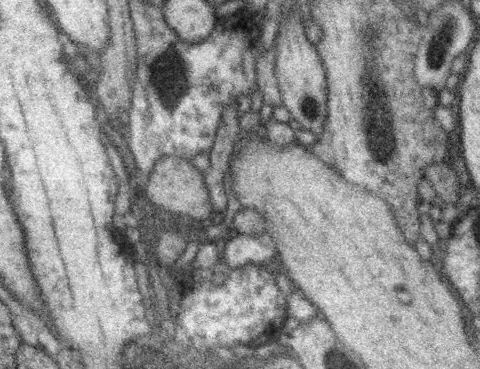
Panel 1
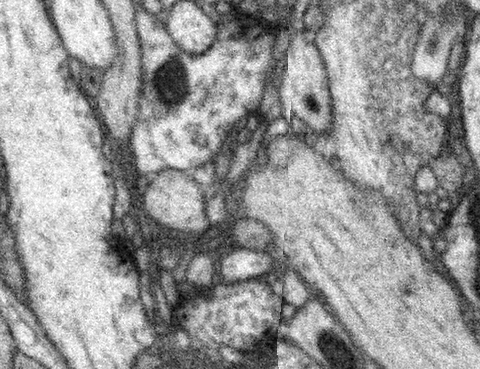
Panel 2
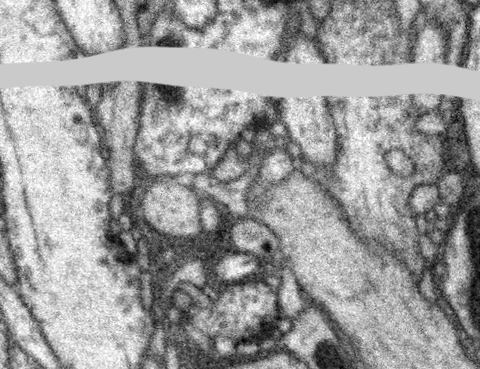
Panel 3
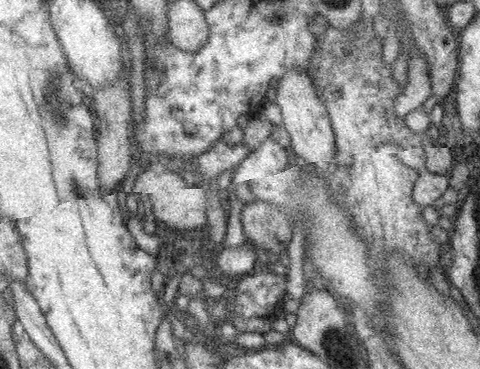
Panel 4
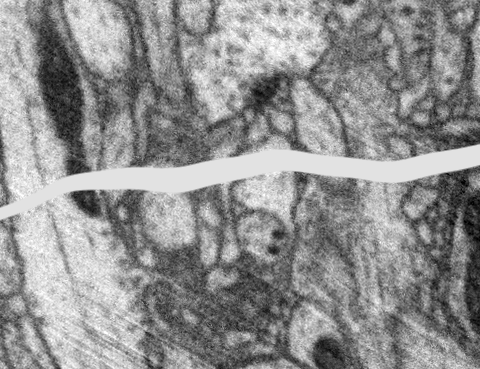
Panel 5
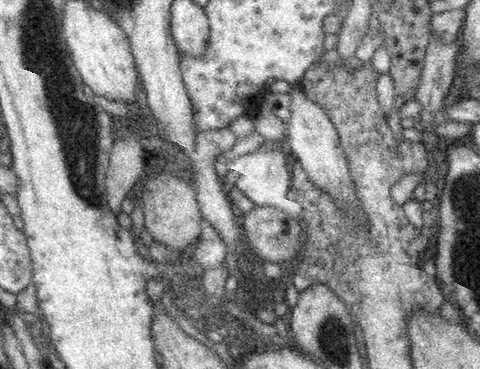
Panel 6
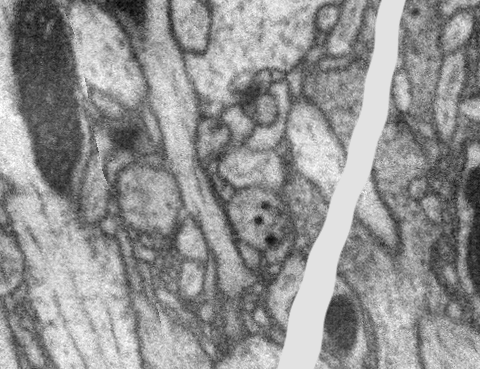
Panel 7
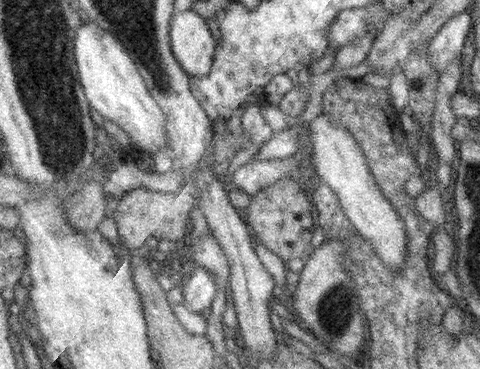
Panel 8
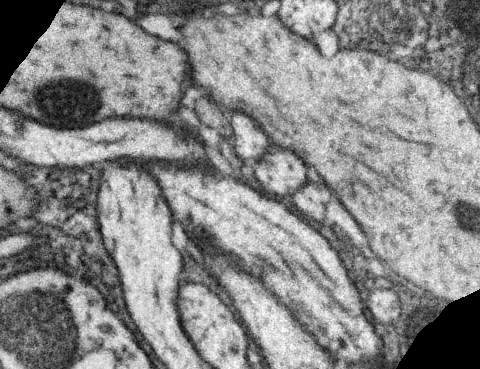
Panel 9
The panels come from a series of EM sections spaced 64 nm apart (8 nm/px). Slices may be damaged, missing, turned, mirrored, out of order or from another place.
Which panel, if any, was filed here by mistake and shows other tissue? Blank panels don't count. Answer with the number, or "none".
9

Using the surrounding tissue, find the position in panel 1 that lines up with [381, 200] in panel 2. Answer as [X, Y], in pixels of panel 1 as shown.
[382, 210]

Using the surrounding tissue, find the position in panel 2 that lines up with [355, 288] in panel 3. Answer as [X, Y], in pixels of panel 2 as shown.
[355, 267]

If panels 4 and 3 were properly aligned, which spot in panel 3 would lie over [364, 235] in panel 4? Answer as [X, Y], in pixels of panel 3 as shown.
[354, 248]

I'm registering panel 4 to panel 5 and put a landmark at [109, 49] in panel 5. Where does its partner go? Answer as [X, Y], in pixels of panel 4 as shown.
[103, 69]

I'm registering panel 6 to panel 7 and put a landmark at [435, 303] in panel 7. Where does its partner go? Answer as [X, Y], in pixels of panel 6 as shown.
[431, 313]

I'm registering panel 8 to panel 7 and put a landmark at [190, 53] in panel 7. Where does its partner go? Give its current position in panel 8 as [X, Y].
[192, 72]

